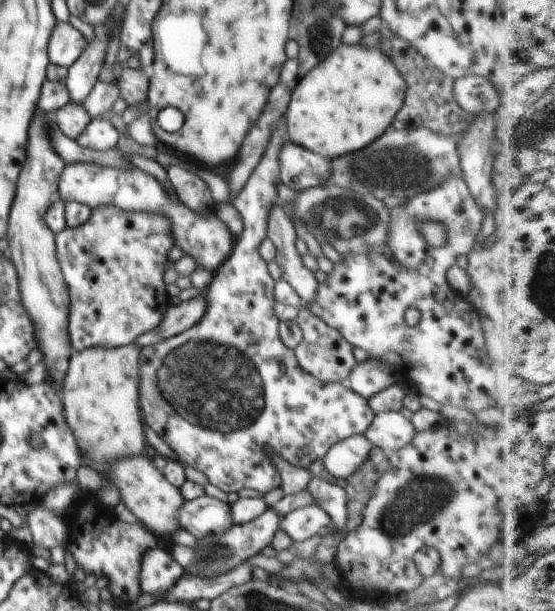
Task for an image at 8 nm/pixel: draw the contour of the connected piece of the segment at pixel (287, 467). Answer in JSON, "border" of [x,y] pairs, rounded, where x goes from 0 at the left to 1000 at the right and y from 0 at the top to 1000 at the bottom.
{"border":[[[477,728],[474,738],[483,755],[486,753],[492,763],[499,766],[499,773],[508,786],[505,799],[514,810],[530,810],[553,800],[553,794],[564,781],[557,768],[521,759],[521,756],[497,736],[492,736],[488,730]]]}

